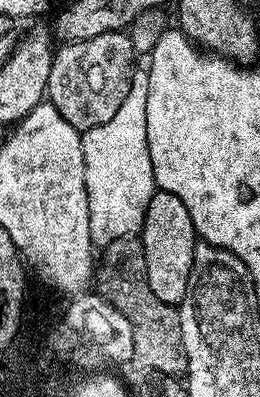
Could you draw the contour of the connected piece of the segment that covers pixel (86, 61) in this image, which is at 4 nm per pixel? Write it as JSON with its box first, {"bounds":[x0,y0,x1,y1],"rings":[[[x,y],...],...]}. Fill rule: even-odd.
{"bounds":[46,31,137,134],"rings":[[[127,31],[106,32],[98,37],[87,38],[86,41],[74,41],[72,43],[61,43],[55,49],[50,66],[50,78],[48,79],[48,91],[46,93],[47,103],[53,104],[82,134],[89,132],[94,126],[102,126],[122,110],[122,102],[126,102],[126,94],[130,94],[132,85],[132,74],[137,71],[136,48],[128,37]]]}

